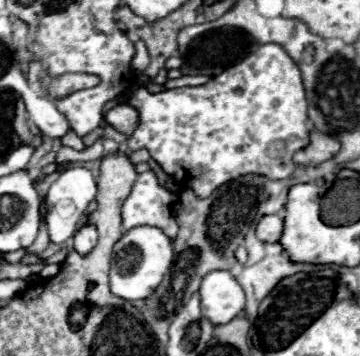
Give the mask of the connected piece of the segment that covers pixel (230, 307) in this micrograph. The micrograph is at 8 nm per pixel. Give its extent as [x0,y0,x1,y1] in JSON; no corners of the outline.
[200,271,244,325]

